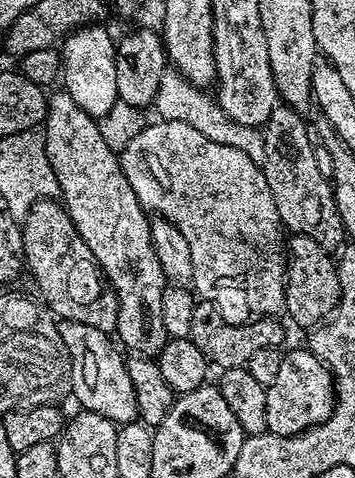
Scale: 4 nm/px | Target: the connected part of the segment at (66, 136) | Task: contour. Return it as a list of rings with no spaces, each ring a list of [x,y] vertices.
[[[64,91],[48,94],[47,115],[43,122],[47,159],[55,171],[60,189],[60,200],[69,212],[69,218],[75,223],[75,231],[87,243],[93,253],[93,258],[101,267],[108,288],[117,297],[119,303],[119,319],[117,320],[116,340],[130,354],[138,357],[156,358],[169,341],[167,327],[163,327],[163,291],[167,280],[159,265],[159,258],[152,245],[152,235],[149,230],[150,218],[147,211],[139,203],[135,191],[131,191],[131,183],[127,183],[127,175],[123,175],[120,156],[104,142],[100,133],[98,118],[87,115],[75,99]]]

